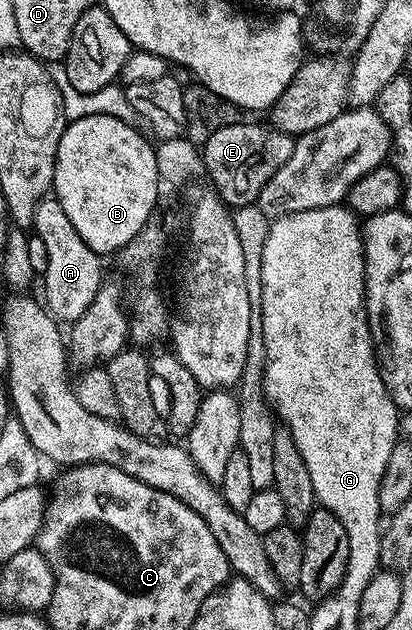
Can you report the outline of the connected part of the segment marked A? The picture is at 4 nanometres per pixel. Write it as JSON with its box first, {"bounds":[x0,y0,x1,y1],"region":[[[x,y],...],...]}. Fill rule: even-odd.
{"bounds":[33,195,104,323],"region":[[[53,195],[43,197],[36,207],[33,232],[40,239],[44,239],[44,248],[48,250],[48,267],[44,274],[46,280],[45,308],[51,317],[62,323],[72,323],[88,311],[88,303],[96,299],[96,291],[104,280],[102,274],[103,258],[80,239],[76,227],[68,220],[64,207],[60,207],[58,198]]]}

